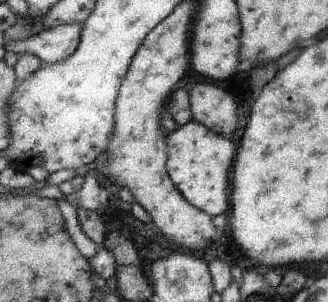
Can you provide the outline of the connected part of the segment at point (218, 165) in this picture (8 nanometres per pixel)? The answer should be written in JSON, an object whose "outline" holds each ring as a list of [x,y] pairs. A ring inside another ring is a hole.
{"outline":[[[191,121],[169,135],[168,172],[177,189],[189,203],[210,216],[229,213],[229,191],[231,191],[231,169],[234,169],[237,147],[231,138],[211,131],[202,123]]]}

